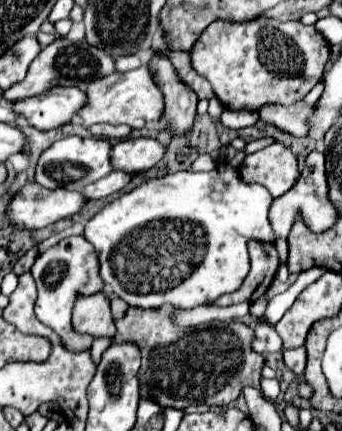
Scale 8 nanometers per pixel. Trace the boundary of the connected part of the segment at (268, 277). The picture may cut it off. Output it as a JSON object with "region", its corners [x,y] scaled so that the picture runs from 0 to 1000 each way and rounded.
{"region":[[[737,559],[725,568],[725,582],[731,582],[737,619],[731,619],[731,633],[719,638],[708,666],[696,675],[684,675],[684,680],[649,684],[632,698],[632,708],[684,708],[684,703],[708,703],[708,698],[743,703],[789,666],[789,657],[801,647],[801,633],[813,624],[813,587],[807,587],[807,573],[801,568],[772,568],[772,564]]]}

